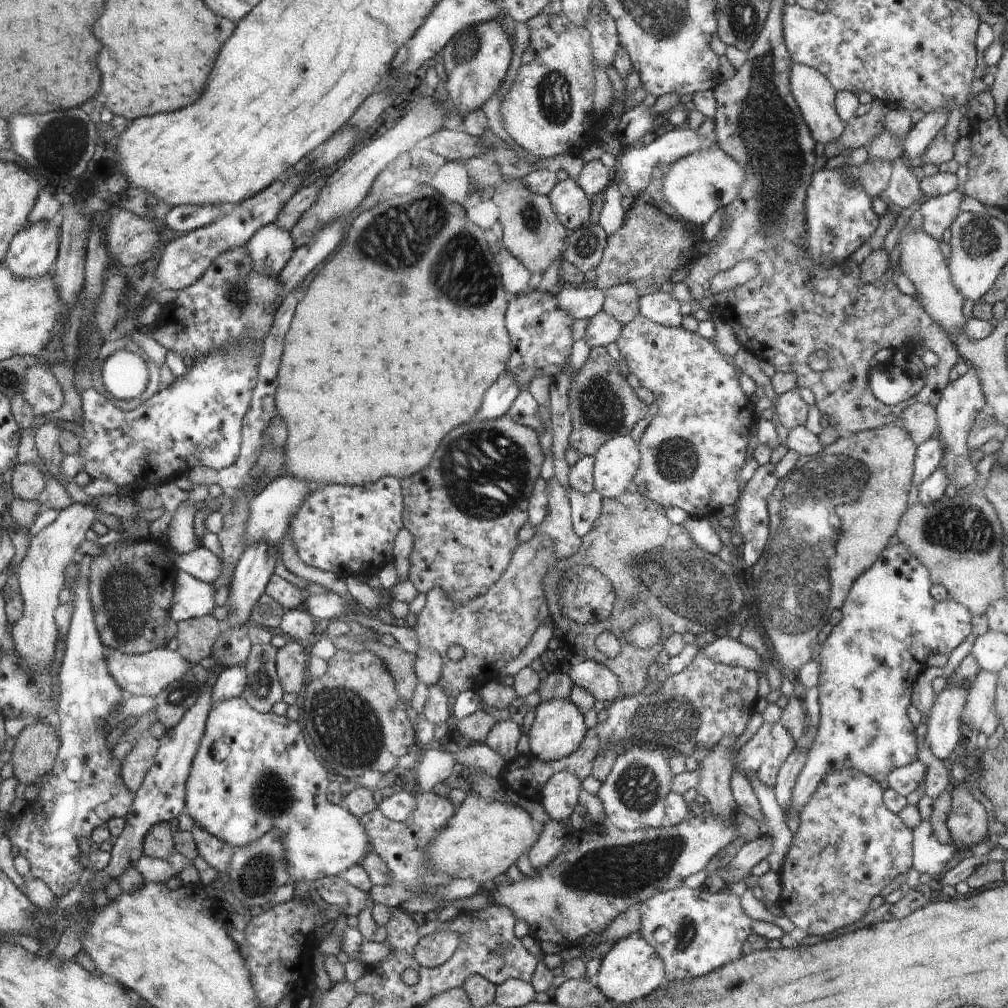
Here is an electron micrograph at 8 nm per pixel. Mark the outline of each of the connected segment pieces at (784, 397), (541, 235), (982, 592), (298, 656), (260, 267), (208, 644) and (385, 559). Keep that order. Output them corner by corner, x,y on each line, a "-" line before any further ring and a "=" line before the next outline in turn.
798,388
777,396
774,408
775,422
783,424
788,430
794,427
801,427
808,422
809,405
800,397
=
509,179
506,181
506,187
497,189
493,195
492,200
497,204
499,210
499,221
503,226
503,237
500,240
502,246
510,251
531,273
540,272
543,274
564,252
567,244
566,240
566,227
558,220
556,210
552,207
552,201
549,195
537,195
530,192
527,186
521,179
=
980,491
958,494
953,498
943,496
935,505
926,507
920,501
910,506
898,527
899,542
905,544
918,560
925,564
932,577
932,585
945,586
954,601
965,605
973,616
985,614
987,608
1006,596
1002,564
1002,526
993,504
=
287,642
278,649
275,667
284,693
304,693
304,686
308,682
306,672
309,662
304,645
301,642
=
274,223
262,227
245,244
253,268
266,277
276,278
296,250
292,234
=
213,615
188,619
177,624
178,651
192,664
209,660
217,642
218,622
=
382,477
376,483
343,485
328,483
317,485
299,504
290,519
287,533
291,536
298,556
304,564
332,572
339,577
356,575
364,580
373,577
382,565
393,562
393,544
404,528
404,487
396,477

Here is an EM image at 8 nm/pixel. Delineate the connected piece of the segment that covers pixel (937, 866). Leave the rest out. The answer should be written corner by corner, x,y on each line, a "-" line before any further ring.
922,819
922,822
914,827
912,850
914,868
921,874
928,872
932,877
943,874
945,864
959,851
955,844
943,845
936,838
929,819

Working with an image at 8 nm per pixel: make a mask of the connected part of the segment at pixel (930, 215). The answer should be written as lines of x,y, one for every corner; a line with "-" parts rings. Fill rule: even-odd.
954,189
945,195
929,197
921,204
923,223
921,227
936,240
942,238
944,230
951,227
960,212
962,194

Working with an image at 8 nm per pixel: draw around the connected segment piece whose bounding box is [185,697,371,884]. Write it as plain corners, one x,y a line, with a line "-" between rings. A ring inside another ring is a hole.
234,697
216,701
215,705
208,713
205,729
196,754
194,755
192,766
185,784
185,812
187,812
202,830
208,834
218,837
225,844
231,844
235,847
245,847
247,844
254,843
265,835
268,831
278,831
285,849
287,850
287,865
291,876
292,883
296,881
309,884
316,879
324,879
326,877
340,876
344,874
344,870
352,868
354,864
363,862
365,856
368,855
368,844
370,844
369,833
366,832
358,817
353,813
340,808
340,806
332,806
332,803
327,799
328,788
328,772
322,766
322,762
316,758
316,754
312,750
306,748
306,740
302,738
300,726
287,716
279,716
273,712
261,713
258,712
247,700
242,697

